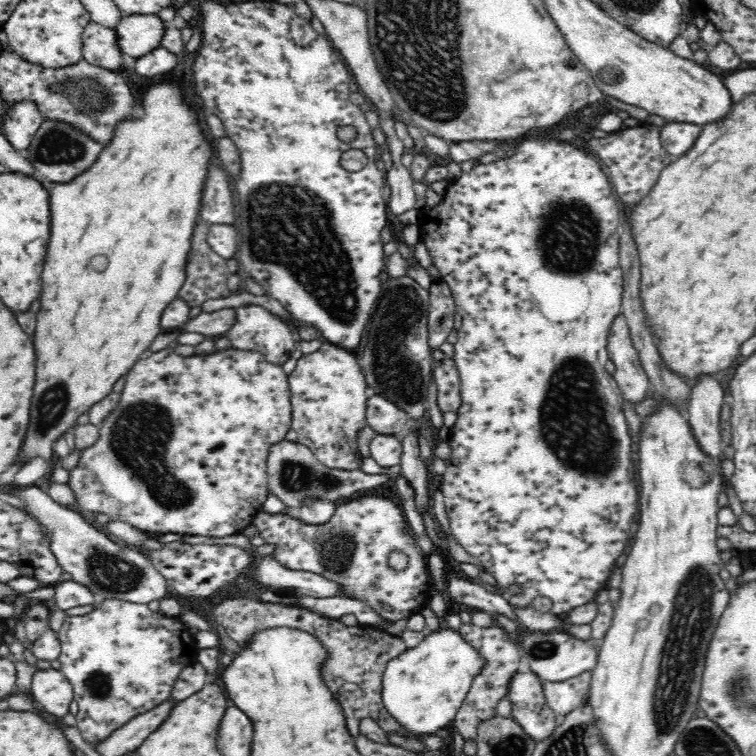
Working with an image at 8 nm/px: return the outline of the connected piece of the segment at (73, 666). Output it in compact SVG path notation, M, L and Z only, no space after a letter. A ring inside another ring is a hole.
M116 599L96 600L90 612L80 616L66 616L63 622L56 634L60 641L58 659L62 673L72 685L73 699L78 702L79 712L75 716L78 730L89 743L104 740L131 718L168 701L182 668L199 660L201 654L193 634L182 624L180 617L154 613L148 605Z

